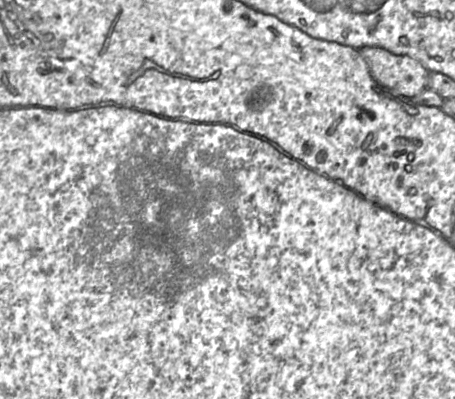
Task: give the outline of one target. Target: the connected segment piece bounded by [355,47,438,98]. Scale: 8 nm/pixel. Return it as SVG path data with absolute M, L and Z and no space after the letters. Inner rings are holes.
M362 47L355 49L359 50L370 75L377 84L387 89L389 92L405 98L412 98L425 88L428 88L429 73L438 72L426 69L414 58L393 53L382 47Z

